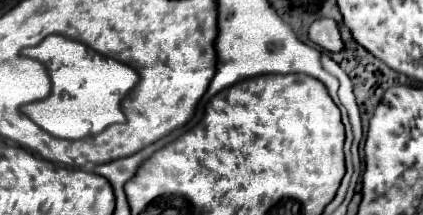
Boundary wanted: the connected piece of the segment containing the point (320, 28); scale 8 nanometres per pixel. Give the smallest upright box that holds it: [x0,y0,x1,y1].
[309,18,343,52]

